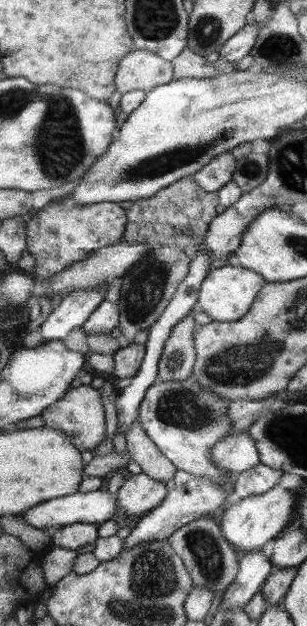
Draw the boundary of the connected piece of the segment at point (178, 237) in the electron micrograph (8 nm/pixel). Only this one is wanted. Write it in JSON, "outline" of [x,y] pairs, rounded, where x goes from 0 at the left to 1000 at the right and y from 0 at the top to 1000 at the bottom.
{"outline":[[[622,281],[518,304],[505,313],[433,321],[433,329],[410,335],[410,366],[404,383],[420,390],[495,391],[518,388],[544,393],[583,395],[635,393],[645,401],[668,398],[668,382],[681,356],[707,342],[713,316],[707,305],[668,307],[629,291]]]}

